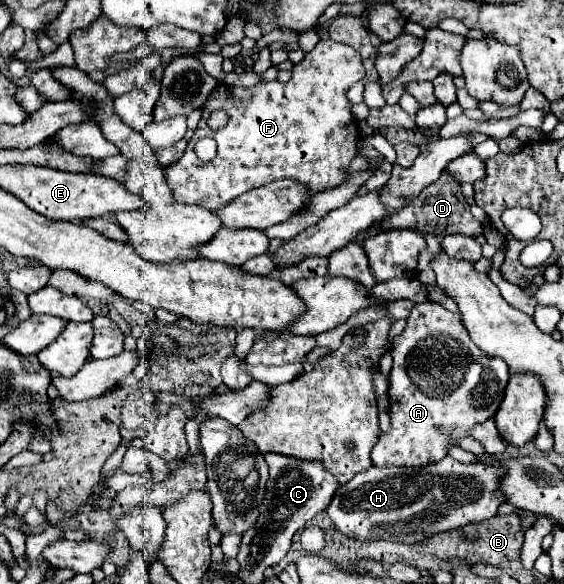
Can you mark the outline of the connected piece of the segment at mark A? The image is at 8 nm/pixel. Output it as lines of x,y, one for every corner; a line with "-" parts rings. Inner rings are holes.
435,302
415,304
411,316
407,318
405,330
395,336
391,344
393,368
389,374
389,416
391,428
379,436
371,452
375,466
425,466
447,456
449,446
455,446
455,440
467,438
467,430
493,418
501,406
503,392
509,380
507,362
503,358
483,354
467,336
467,328
461,318

